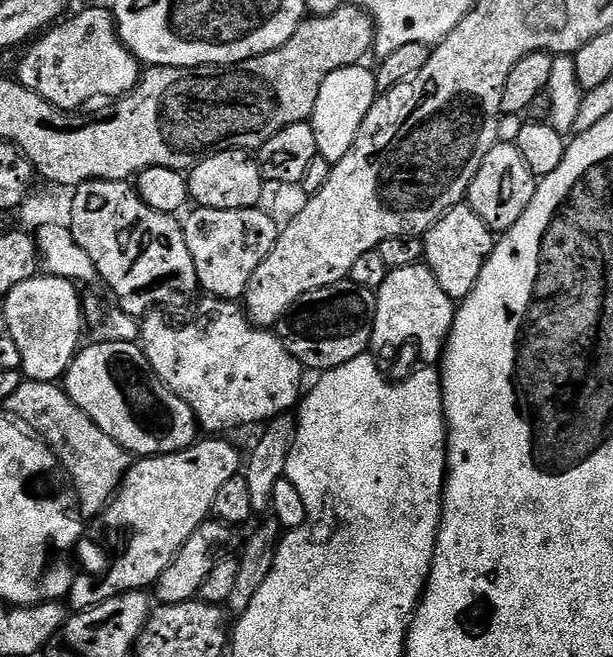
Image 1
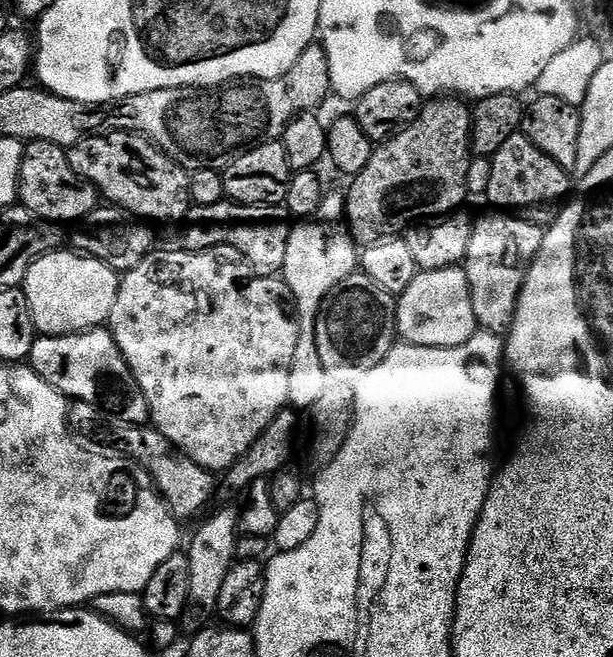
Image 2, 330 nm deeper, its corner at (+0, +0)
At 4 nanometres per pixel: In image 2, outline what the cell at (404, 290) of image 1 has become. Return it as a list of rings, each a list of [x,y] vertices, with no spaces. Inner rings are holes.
[[[463,267],[443,268],[429,272],[417,271],[414,282],[406,286],[404,293],[394,304],[394,328],[405,344],[417,344],[423,348],[453,348],[462,346],[478,330],[474,308],[470,302],[470,286]]]

